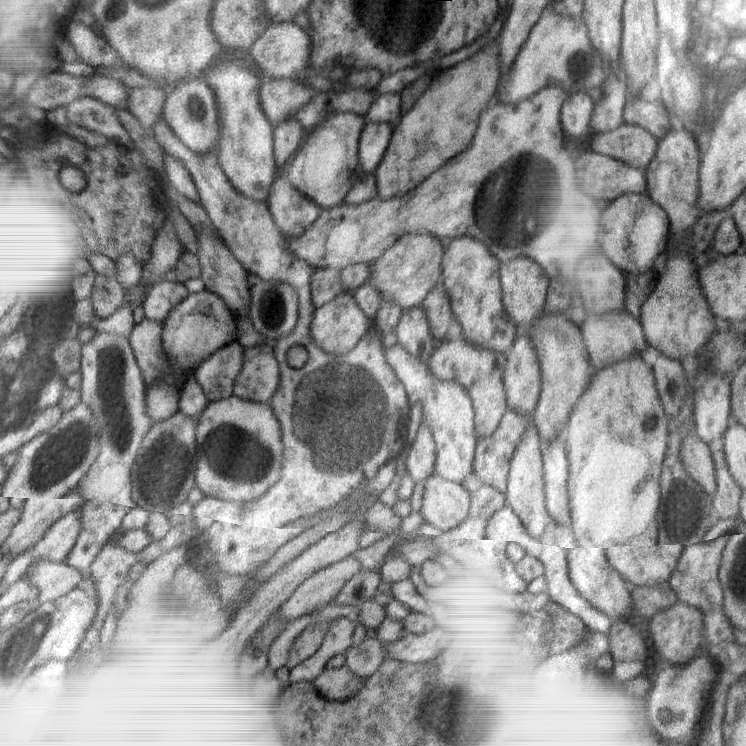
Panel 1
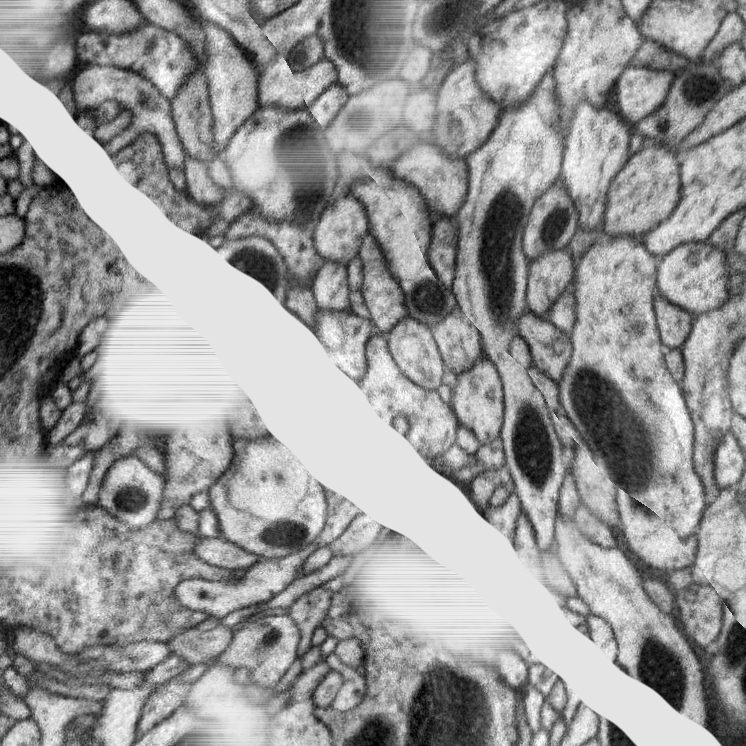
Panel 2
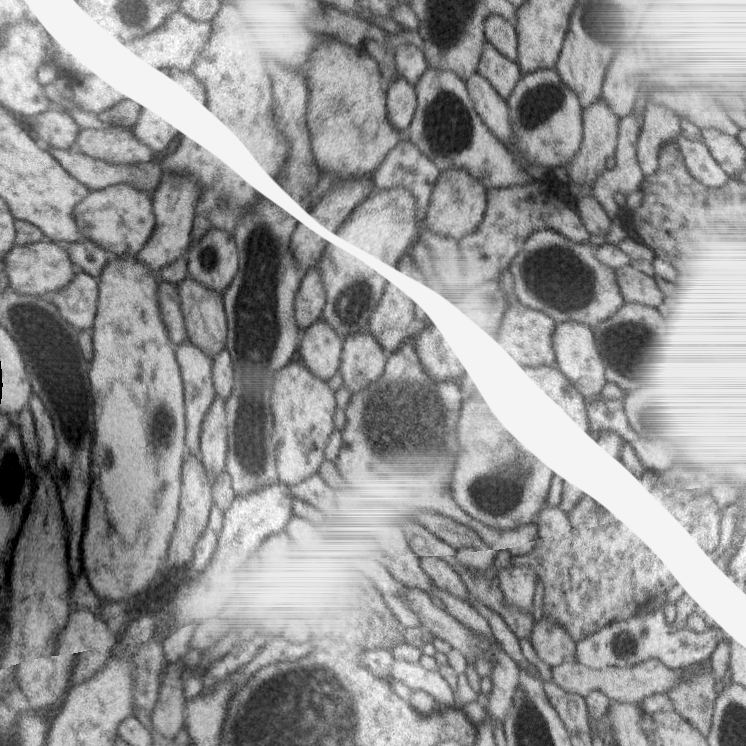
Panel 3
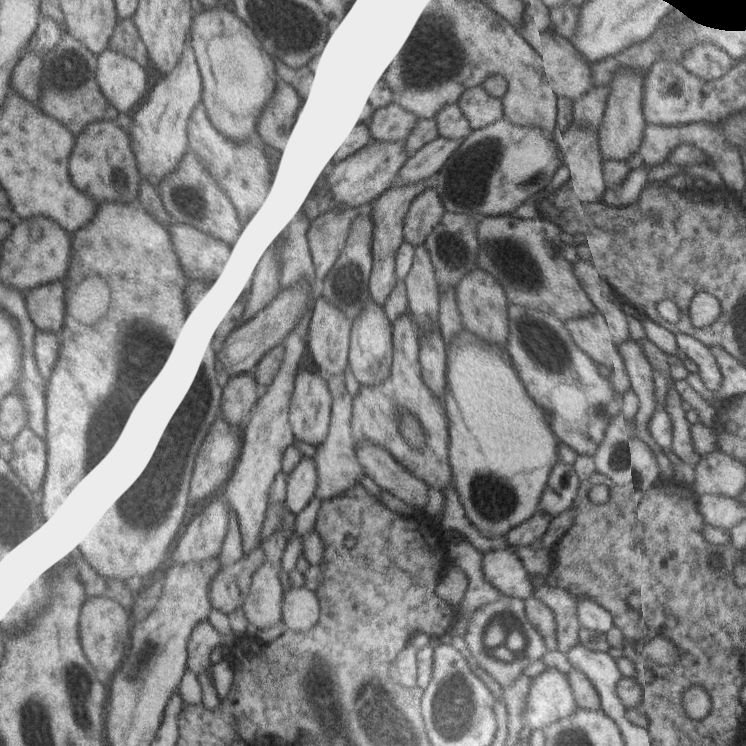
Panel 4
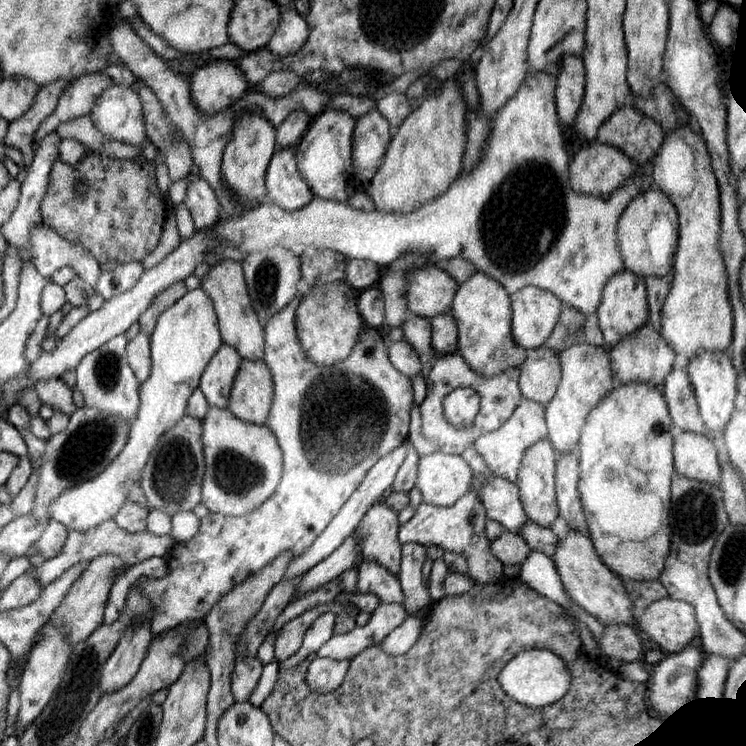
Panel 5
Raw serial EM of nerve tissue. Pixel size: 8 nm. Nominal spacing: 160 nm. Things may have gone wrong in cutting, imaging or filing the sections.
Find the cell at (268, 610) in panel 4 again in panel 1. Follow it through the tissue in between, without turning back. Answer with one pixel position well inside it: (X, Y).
(482, 553)

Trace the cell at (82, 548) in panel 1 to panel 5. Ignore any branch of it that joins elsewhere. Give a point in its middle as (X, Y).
(182, 341)

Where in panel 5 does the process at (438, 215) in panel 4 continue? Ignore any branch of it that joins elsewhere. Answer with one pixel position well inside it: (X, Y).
(285, 187)

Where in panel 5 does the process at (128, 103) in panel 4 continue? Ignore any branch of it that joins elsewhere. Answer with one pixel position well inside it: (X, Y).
(571, 82)

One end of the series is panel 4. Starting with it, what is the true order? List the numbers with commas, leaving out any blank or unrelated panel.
4, 2, 3, 1, 5

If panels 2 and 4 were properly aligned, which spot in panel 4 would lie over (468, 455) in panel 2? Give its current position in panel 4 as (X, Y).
(335, 466)

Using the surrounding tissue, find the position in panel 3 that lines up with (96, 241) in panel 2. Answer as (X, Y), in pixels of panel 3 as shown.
(694, 202)

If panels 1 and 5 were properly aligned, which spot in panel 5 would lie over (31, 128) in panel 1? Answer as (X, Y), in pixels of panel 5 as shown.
(49, 128)

